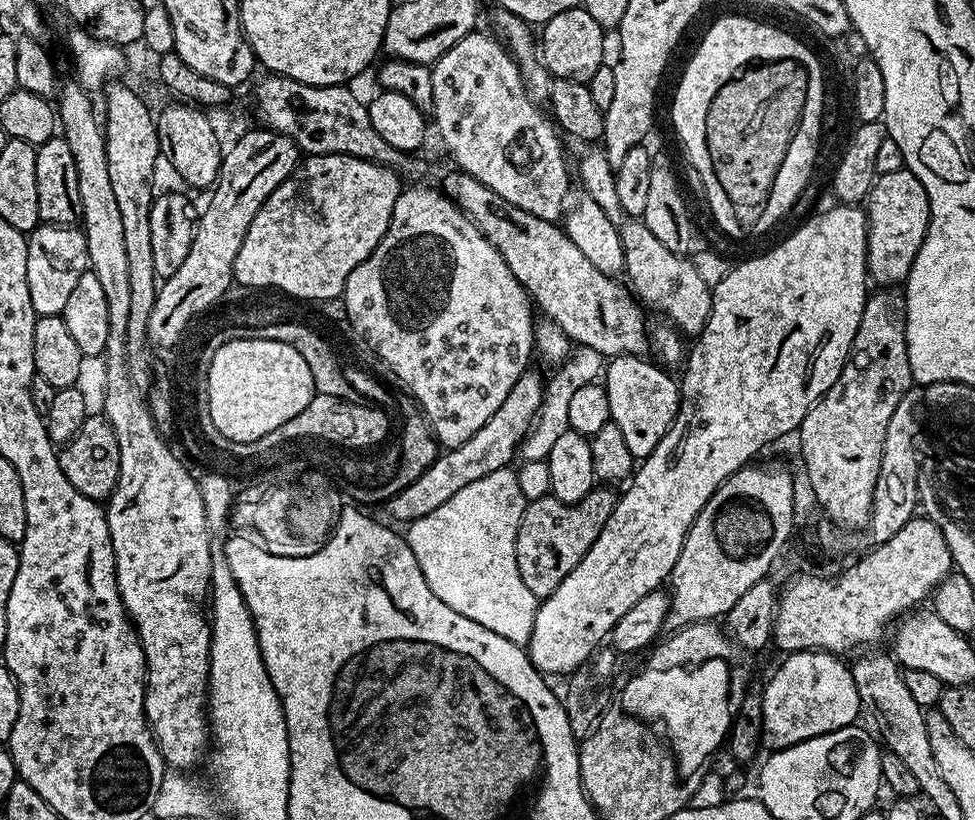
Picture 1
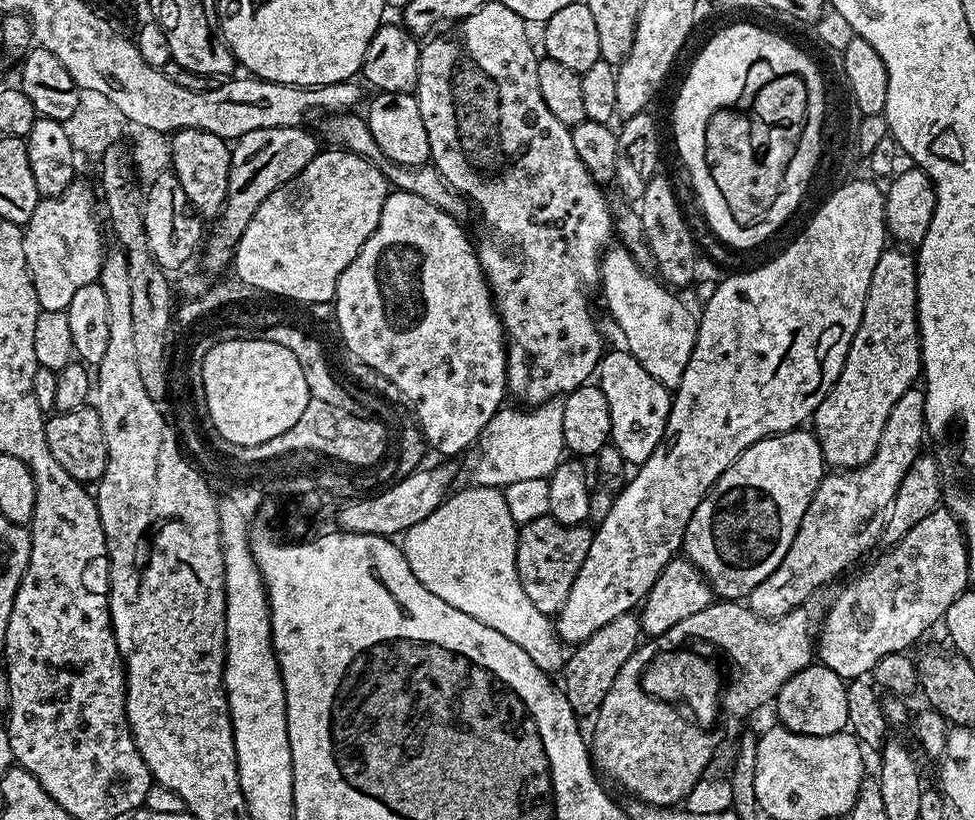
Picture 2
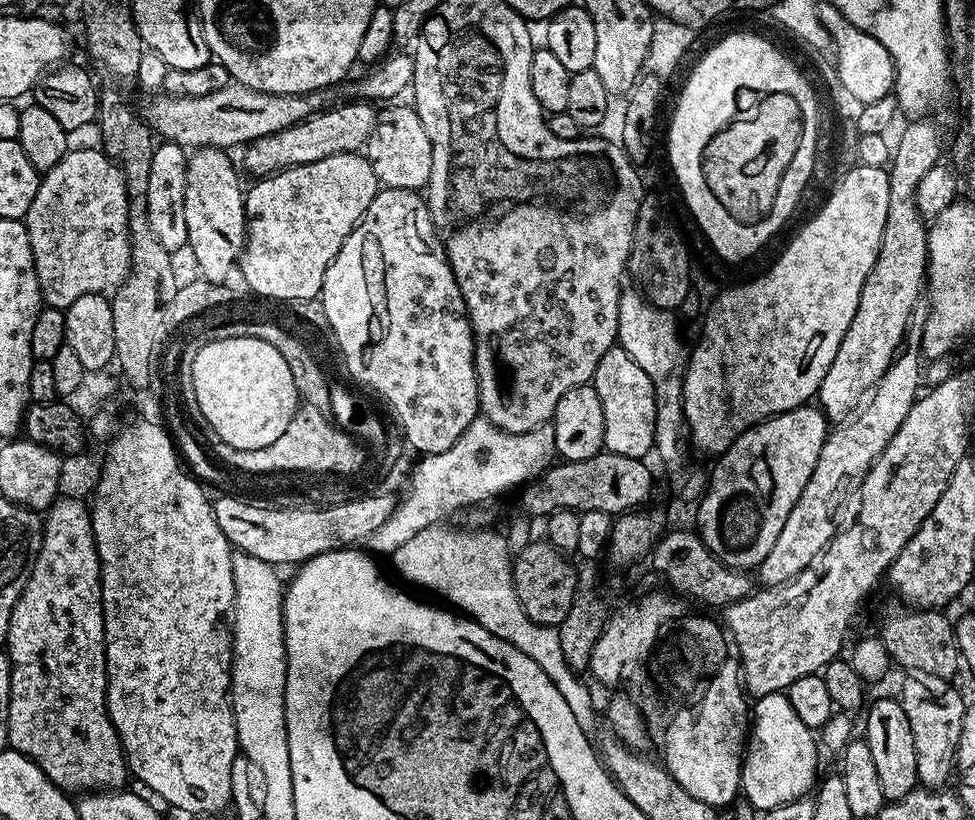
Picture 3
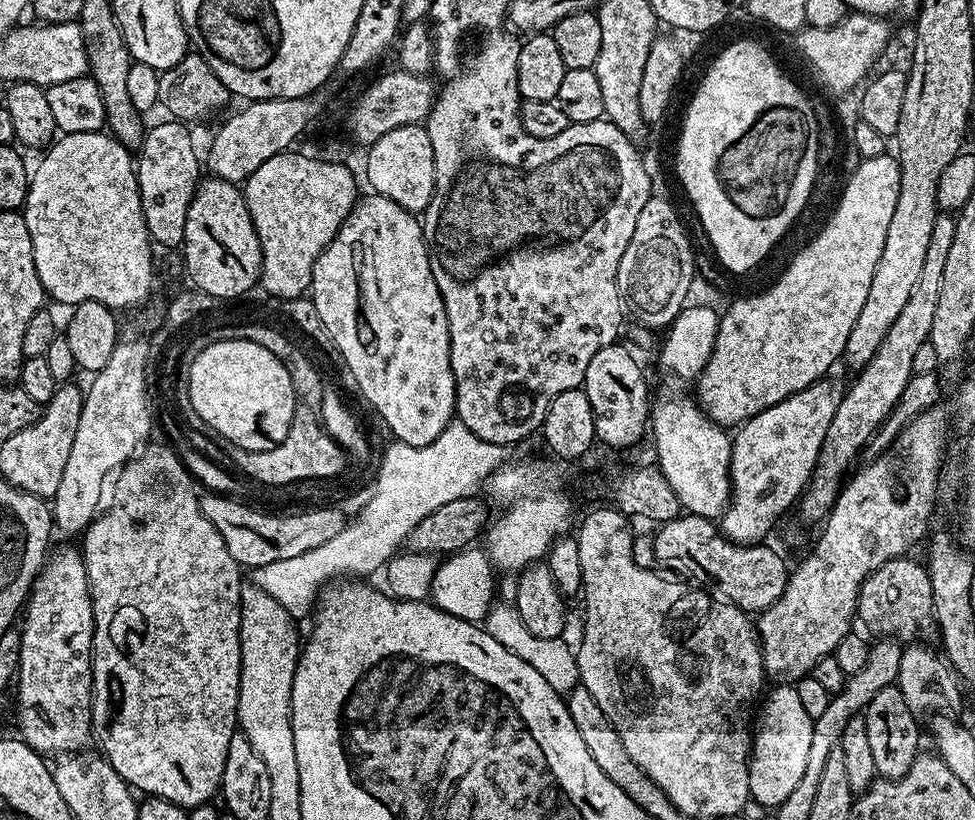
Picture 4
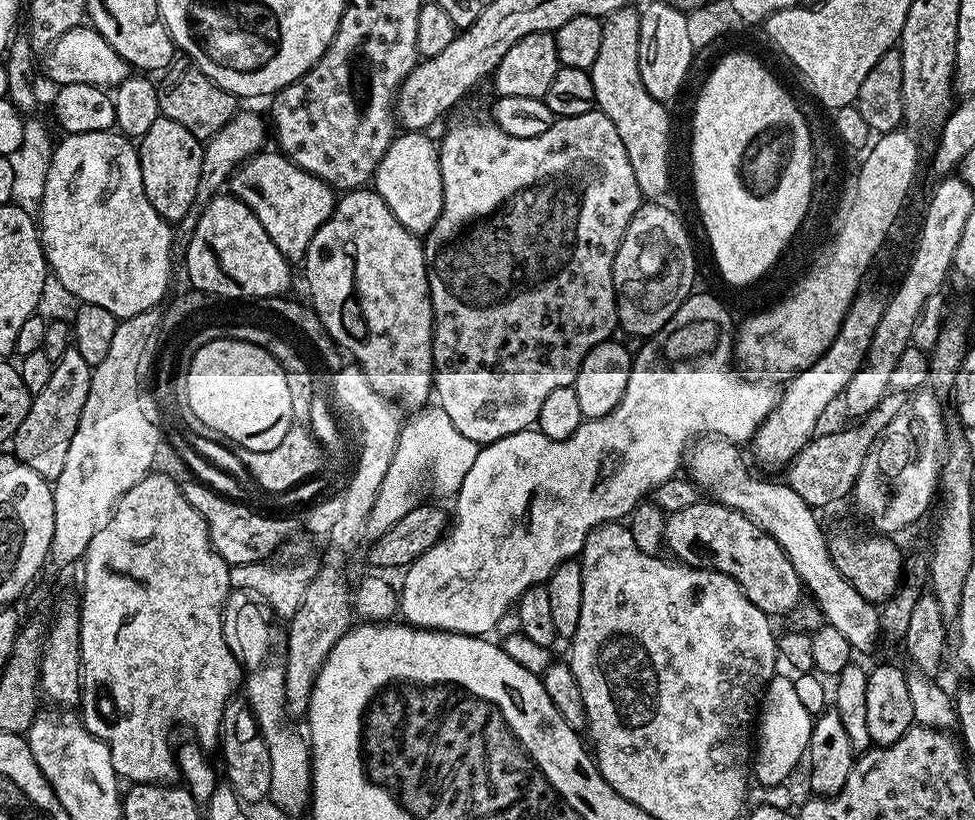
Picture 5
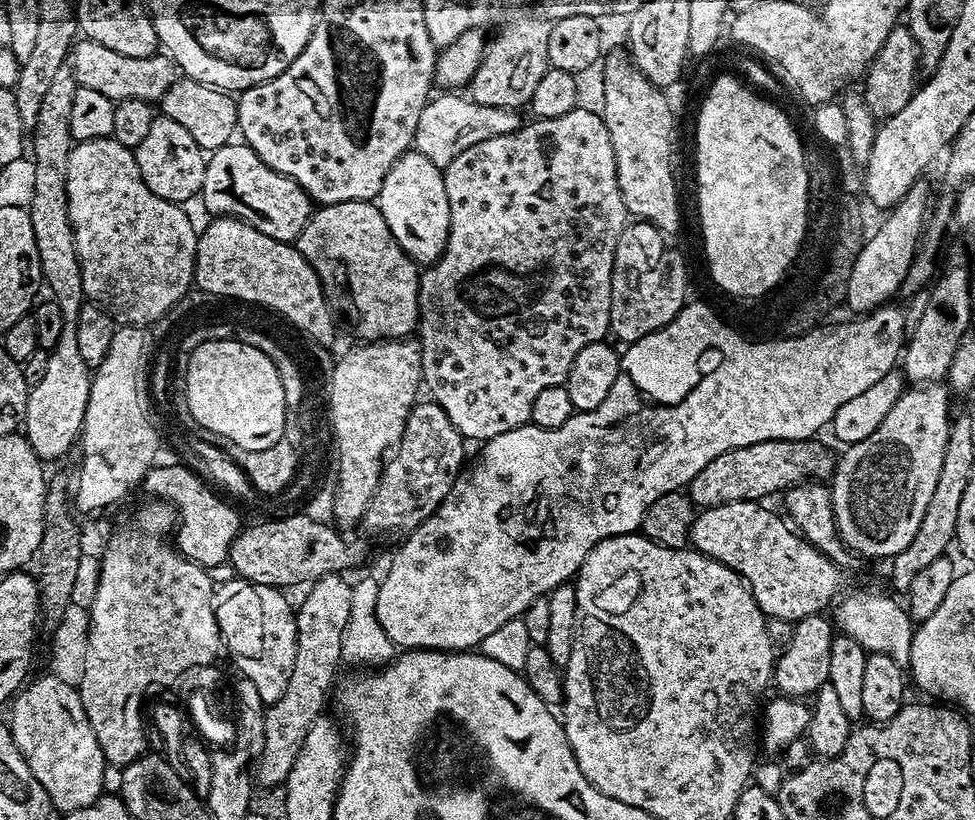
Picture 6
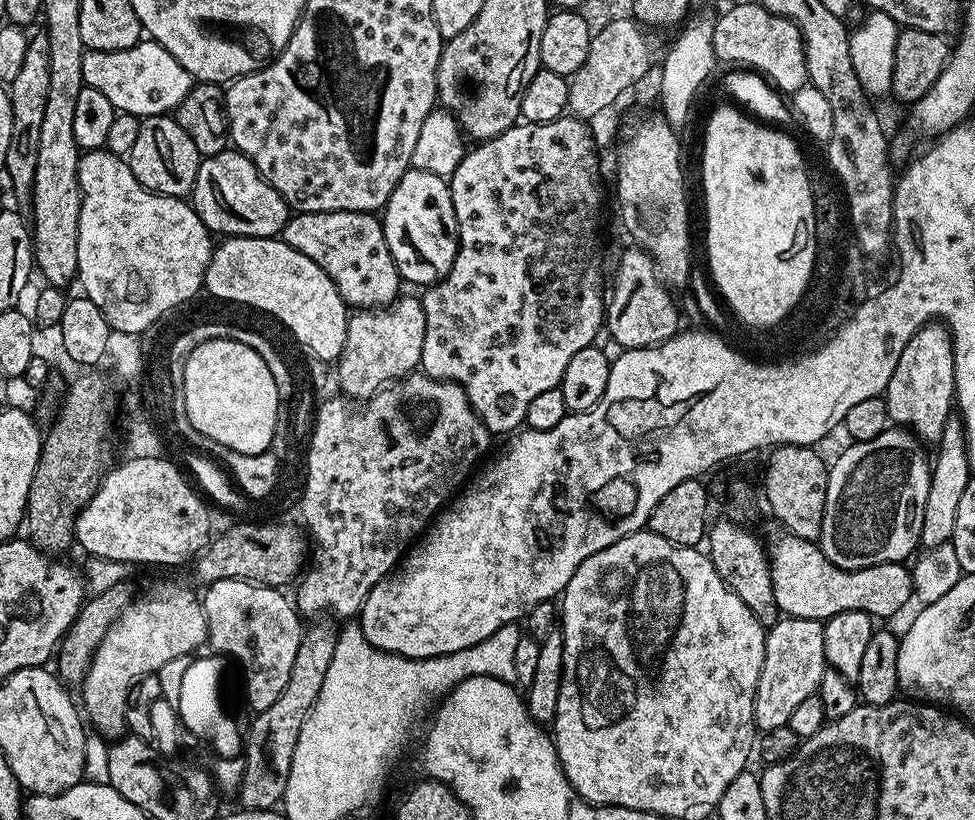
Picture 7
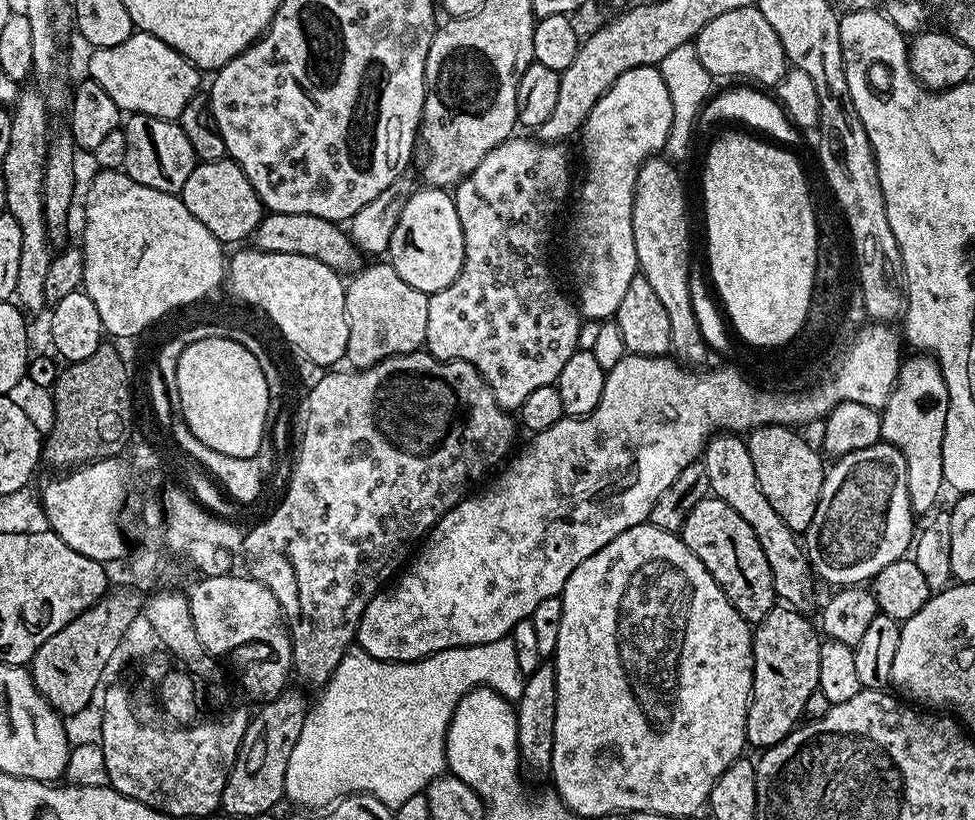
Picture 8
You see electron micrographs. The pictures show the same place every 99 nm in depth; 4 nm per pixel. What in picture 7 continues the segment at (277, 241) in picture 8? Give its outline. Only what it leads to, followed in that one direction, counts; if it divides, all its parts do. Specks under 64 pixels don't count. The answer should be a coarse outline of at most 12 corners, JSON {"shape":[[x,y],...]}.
{"shape":[[296,212],[282,238],[364,309],[364,248],[396,269],[370,212]]}

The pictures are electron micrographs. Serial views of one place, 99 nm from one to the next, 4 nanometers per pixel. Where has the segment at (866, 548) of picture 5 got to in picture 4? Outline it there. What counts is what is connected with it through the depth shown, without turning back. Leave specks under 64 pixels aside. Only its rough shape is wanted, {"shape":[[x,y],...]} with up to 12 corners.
{"shape":[[907,555],[860,587],[856,616],[912,642],[932,628],[927,567]]}

